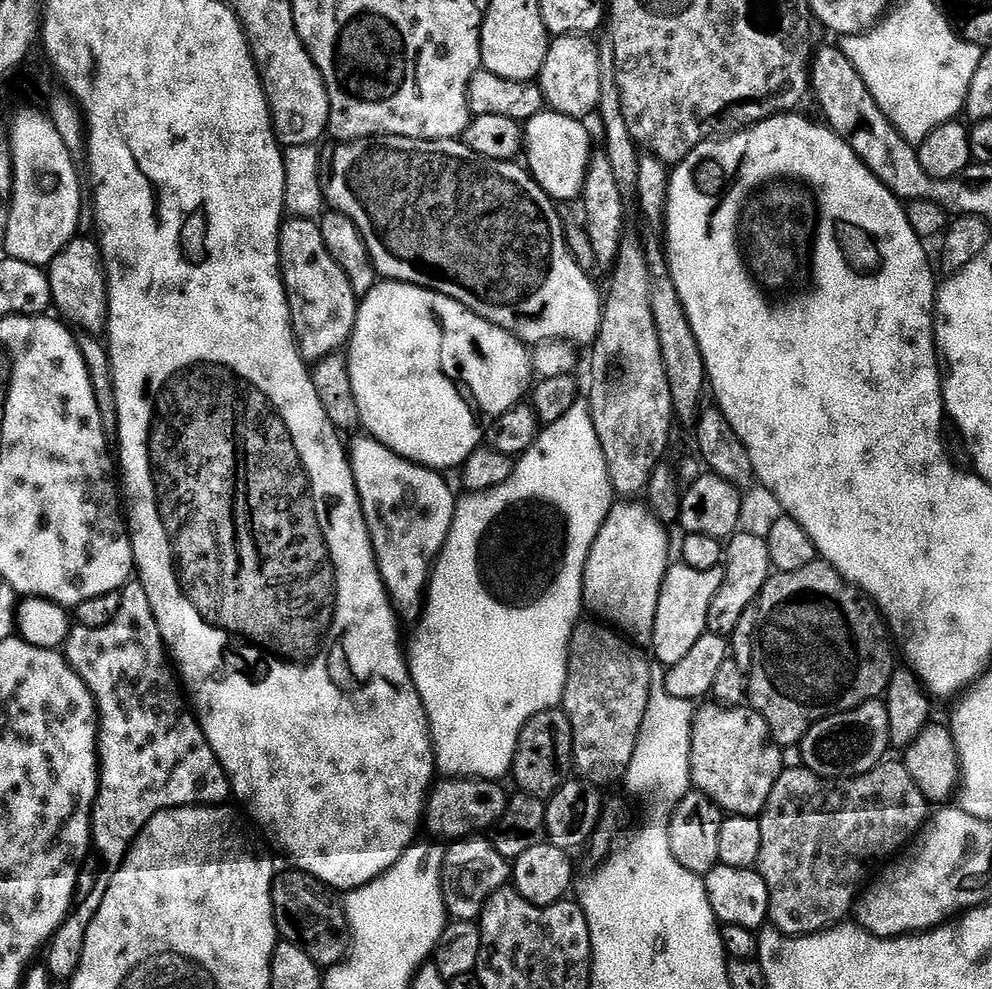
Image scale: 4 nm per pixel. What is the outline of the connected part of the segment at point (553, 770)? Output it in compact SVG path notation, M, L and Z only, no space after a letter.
M559 707L548 708L526 721L520 730L520 737L516 739L516 752L512 755L510 776L516 779L515 787L547 801L561 791L562 785L569 779L567 776L573 775L573 772L572 727L565 712Z

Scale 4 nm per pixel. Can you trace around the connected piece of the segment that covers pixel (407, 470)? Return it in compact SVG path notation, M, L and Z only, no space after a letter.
M360 434L360 437L350 444L350 461L384 589L392 599L392 607L401 617L419 617L424 607L432 566L439 558L440 551L444 549L444 543L450 534L452 520L444 520L444 510L456 510L457 493L452 493L451 486L440 477L443 475L439 471L405 460L397 452L391 452L386 445L378 443L367 434Z

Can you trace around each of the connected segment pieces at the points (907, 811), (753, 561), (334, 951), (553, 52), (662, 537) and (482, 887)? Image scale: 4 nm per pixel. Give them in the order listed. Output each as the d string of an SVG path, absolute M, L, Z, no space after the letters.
M885 759L866 774L839 782L829 782L811 767L799 767L781 771L758 817L762 850L758 850L756 868L768 887L768 920L783 936L808 936L841 923L852 908L852 891L868 867L875 860L895 857L920 831L930 809L930 802L899 759Z
M736 534L727 541L726 563L723 565L724 581L710 602L708 615L708 632L714 635L731 637L732 631L738 626L739 619L748 607L755 605L760 599L762 586L766 586L768 577L774 569L770 562L770 550L767 539L754 534Z
M291 870L292 872L281 871L276 879L272 881L272 909L276 919L276 930L281 937L288 940L301 940L301 945L306 946L308 952L315 957L315 962L321 970L333 968L338 962L337 958L344 958L350 952L350 929L344 905L338 899L337 893L329 888L318 878L314 878L309 872Z
M585 35L557 36L550 43L538 75L545 103L555 112L576 119L587 119L601 100L601 64L599 47Z
M616 502L611 505L606 519L600 525L592 548L588 552L588 559L583 561L584 602L583 607L593 612L597 621L619 630L629 641L640 646L652 643L654 622L658 610L660 587L664 581L664 574L670 567L668 560L668 532L647 503Z
M484 838L453 843L444 854L444 907L448 909L449 917L456 922L479 921L488 899L510 880L510 861L498 854L491 839L480 839Z

